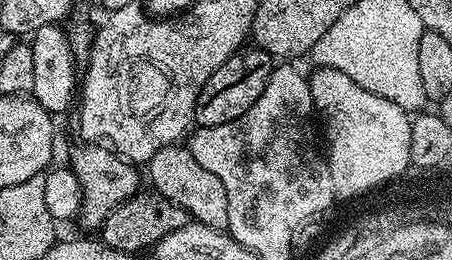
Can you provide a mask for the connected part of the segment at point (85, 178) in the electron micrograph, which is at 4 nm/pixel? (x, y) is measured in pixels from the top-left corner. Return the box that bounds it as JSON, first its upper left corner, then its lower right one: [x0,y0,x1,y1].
[70,143,139,230]

